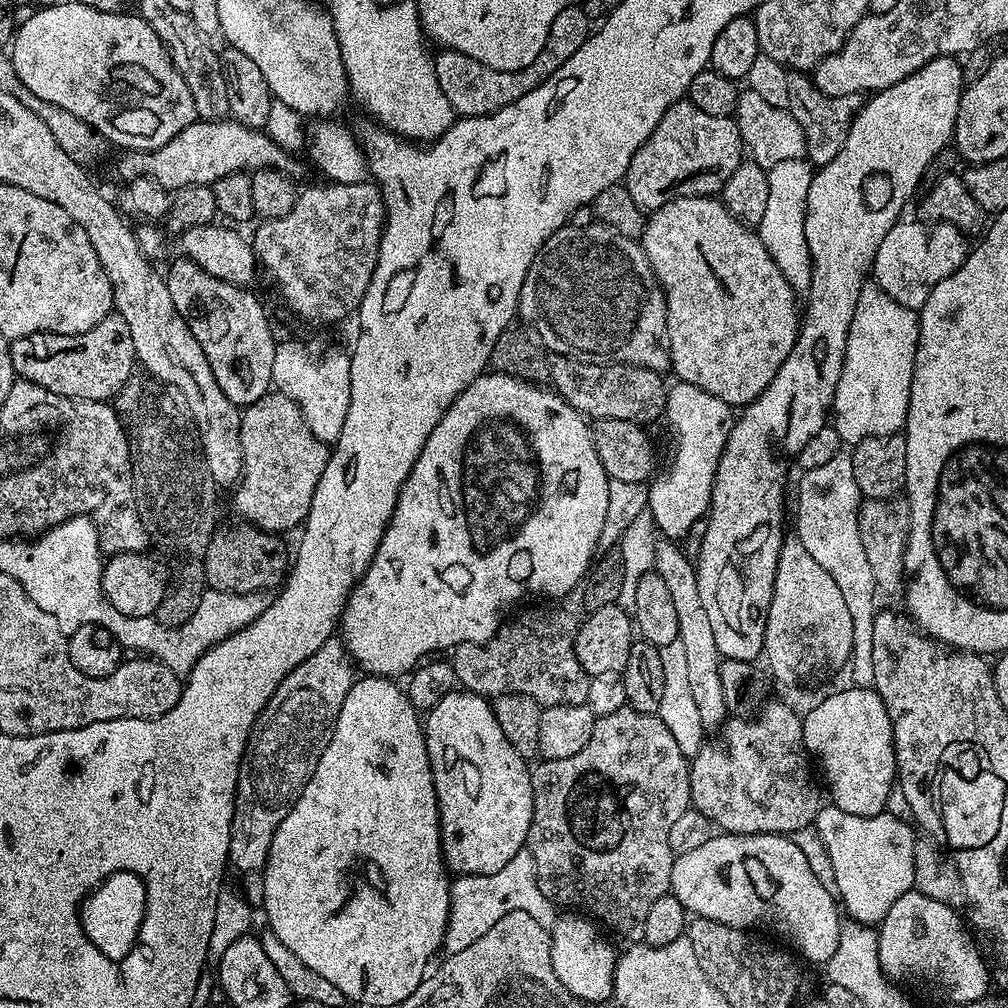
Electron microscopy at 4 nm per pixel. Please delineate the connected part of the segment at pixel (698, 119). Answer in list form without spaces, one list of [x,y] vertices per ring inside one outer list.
[[[688,99],[670,105],[662,122],[642,142],[638,154],[630,158],[630,166],[622,181],[624,189],[634,198],[634,206],[651,214],[666,202],[683,196],[711,196],[723,193],[726,178],[738,170],[745,159],[742,134],[732,116],[714,118],[698,110]]]

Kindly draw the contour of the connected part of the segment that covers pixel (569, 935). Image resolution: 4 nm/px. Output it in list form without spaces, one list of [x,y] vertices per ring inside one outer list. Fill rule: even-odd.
[[[557,915],[556,924],[550,930],[554,974],[558,974],[558,982],[566,986],[571,996],[586,1001],[589,1006],[596,1006],[603,1000],[611,1001],[616,986],[617,949],[612,949],[604,932],[587,915],[570,915],[574,916]]]

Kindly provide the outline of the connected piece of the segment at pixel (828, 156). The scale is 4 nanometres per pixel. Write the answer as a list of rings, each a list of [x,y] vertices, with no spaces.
[[[798,70],[789,71],[787,82],[789,83],[787,110],[792,117],[797,119],[798,124],[803,128],[803,134],[806,135],[805,155],[807,159],[813,165],[821,168],[832,162],[841,153],[852,120],[863,104],[863,95],[830,96],[822,94],[811,77]]]

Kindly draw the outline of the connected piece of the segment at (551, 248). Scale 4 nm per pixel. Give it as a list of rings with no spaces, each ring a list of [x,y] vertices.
[[[599,222],[577,229],[573,226],[565,226],[559,228],[554,234],[550,234],[550,238],[538,250],[538,254],[534,258],[534,262],[530,266],[526,278],[522,282],[518,316],[521,321],[524,319],[528,323],[526,325],[527,331],[553,357],[566,356],[569,360],[581,360],[587,364],[632,364],[636,368],[649,368],[661,374],[669,371],[670,361],[666,347],[666,337],[668,334],[668,297],[660,288],[660,283],[656,281],[654,270],[650,266],[650,262],[646,258],[646,254],[639,243],[633,237],[618,234],[613,228],[607,228]]]

